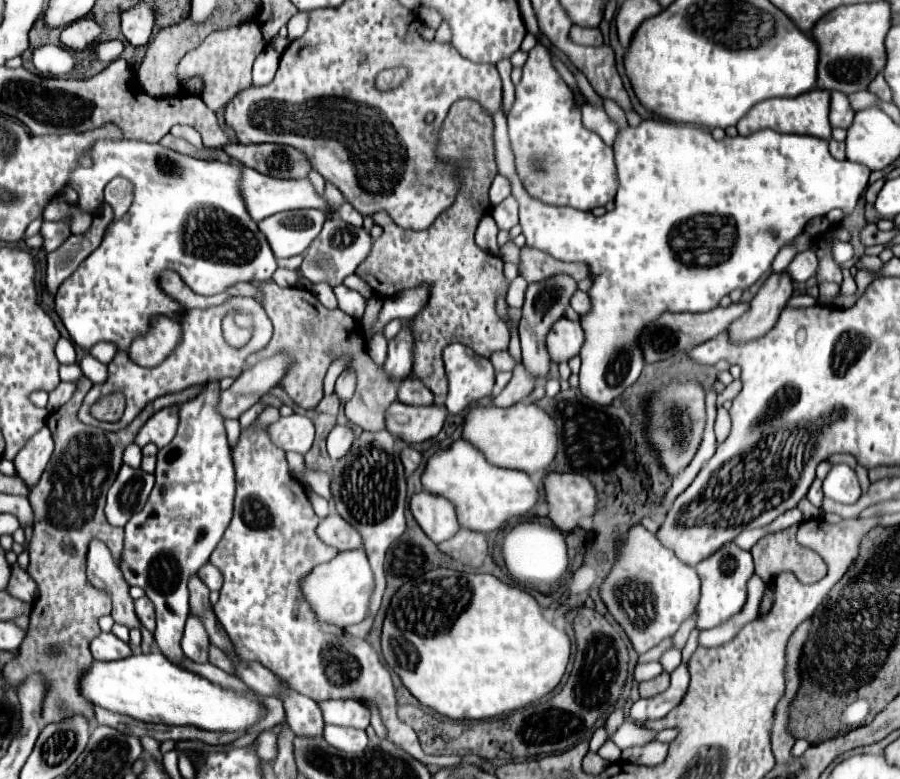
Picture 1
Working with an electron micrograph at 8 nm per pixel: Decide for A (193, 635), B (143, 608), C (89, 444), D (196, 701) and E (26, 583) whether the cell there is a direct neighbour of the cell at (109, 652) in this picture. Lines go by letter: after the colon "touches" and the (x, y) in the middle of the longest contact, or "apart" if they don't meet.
A: apart
B: apart
C: touches (90, 643)
D: touches (113, 660)
E: apart

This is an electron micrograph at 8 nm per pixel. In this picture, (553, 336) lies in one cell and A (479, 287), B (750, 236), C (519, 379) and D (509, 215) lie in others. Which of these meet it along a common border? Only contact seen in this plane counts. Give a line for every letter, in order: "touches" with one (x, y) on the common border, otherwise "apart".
A: apart
B: touches (584, 336)
C: apart
D: apart

